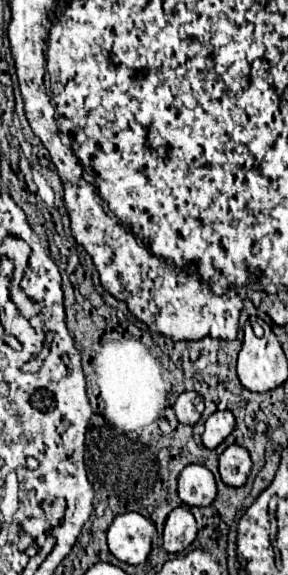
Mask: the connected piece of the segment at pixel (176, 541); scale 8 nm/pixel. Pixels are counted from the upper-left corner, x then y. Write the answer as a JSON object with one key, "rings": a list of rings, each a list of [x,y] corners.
{"rings":[[[178,506],[166,518],[164,544],[162,544],[162,548],[166,552],[170,552],[170,554],[178,554],[178,552],[186,550],[194,542],[196,532],[198,532],[196,520],[190,514],[190,510],[184,508],[184,506]]]}

